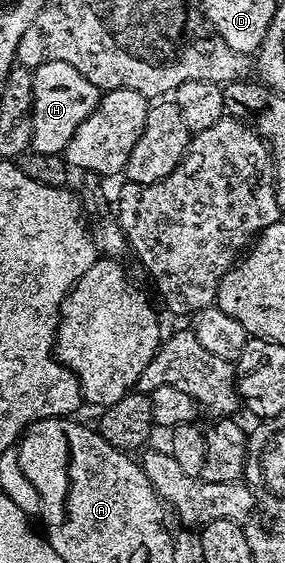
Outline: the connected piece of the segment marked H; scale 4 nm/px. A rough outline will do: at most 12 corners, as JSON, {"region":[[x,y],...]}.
{"region":[[74,65],[35,67],[31,150],[61,154],[102,92]]}

